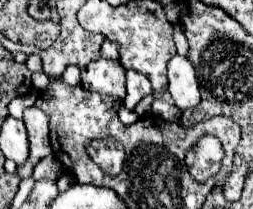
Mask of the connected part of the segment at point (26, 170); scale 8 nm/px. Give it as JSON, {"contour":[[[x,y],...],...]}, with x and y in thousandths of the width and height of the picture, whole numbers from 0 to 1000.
{"contour":[[[123,507],[123,517],[107,517],[91,536],[91,584],[99,584],[99,612],[115,632],[123,727],[115,727],[115,785],[91,785],[83,804],[67,804],[67,842],[83,861],[123,852],[146,766],[162,766],[162,746],[194,746],[202,737],[194,565],[178,555],[178,536],[162,517],[146,517],[146,507]]]}

